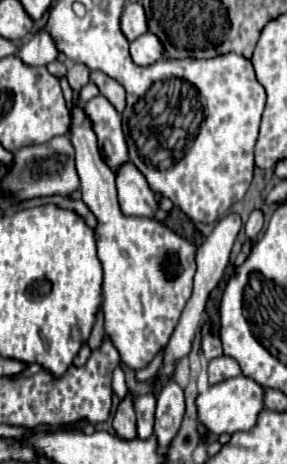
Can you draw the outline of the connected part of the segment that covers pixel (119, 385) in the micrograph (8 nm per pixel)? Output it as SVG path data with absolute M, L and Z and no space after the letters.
M120 365L114 369L112 389L114 389L114 393L116 393L120 399L122 399L122 397L126 395L126 391L128 391L128 387L126 387L126 381L124 381L124 371L122 371L122 367L120 367Z

